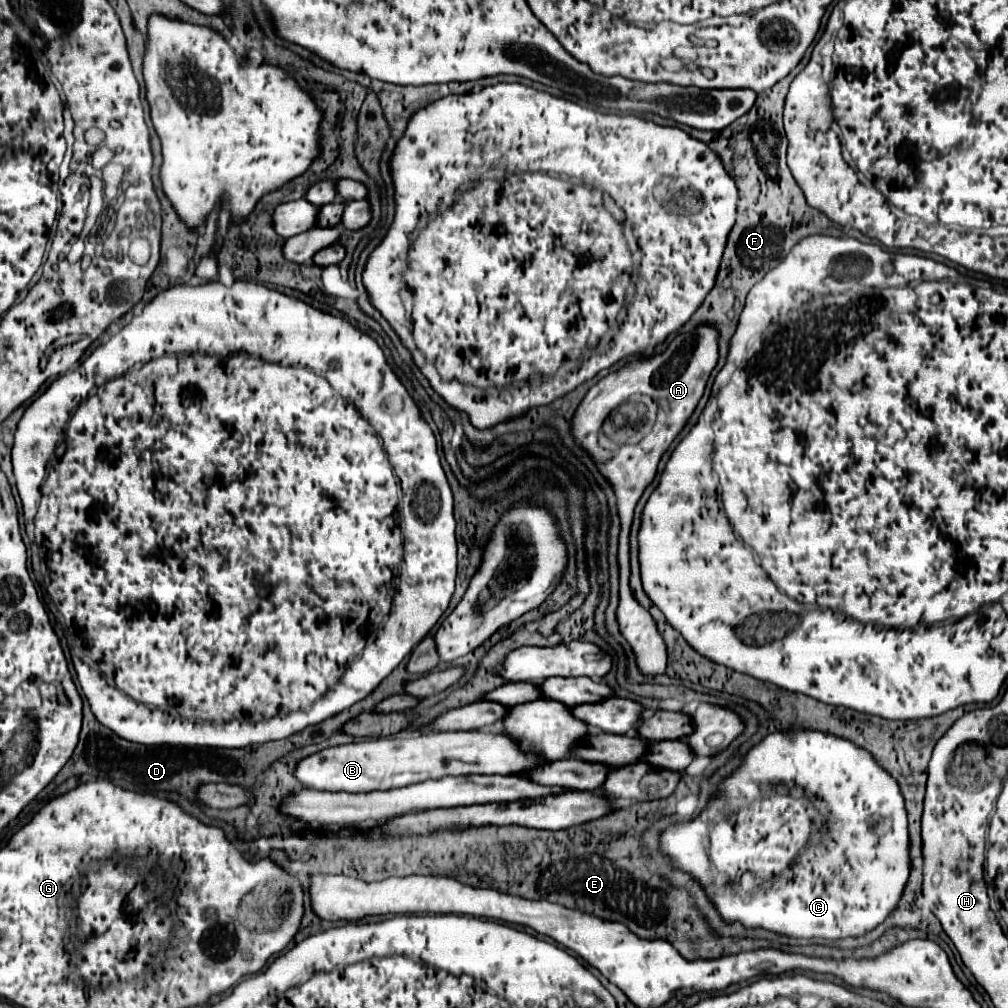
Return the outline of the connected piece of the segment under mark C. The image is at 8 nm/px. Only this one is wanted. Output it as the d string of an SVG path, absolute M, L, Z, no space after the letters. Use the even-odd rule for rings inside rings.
M782 729L782 731L774 731L774 733L766 735L758 745L754 745L746 753L746 757L742 759L740 769L734 771L730 777L726 777L718 785L718 793L720 795L716 799L712 799L698 817L694 817L690 821L672 823L672 825L668 825L662 831L662 835L660 835L660 853L664 857L668 857L668 861L670 861L670 865L674 869L684 871L694 881L698 881L713 904L718 897L724 897L724 901L726 901L726 893L724 891L710 891L714 881L718 881L720 877L724 877L730 883L734 883L742 893L752 895L748 905L742 907L744 913L736 915L736 921L742 923L746 929L756 929L758 927L758 929L766 929L766 931L772 931L772 933L778 933L778 935L794 937L794 939L818 937L818 939L838 941L838 939L846 939L846 937L864 937L866 933L874 931L880 923L884 923L890 917L892 909L898 907L898 901L902 897L902 889L906 889L906 881L910 879L910 869L912 869L912 861L910 861L910 835L908 835L908 813L906 813L906 807L904 807L902 791L898 791L898 781L886 769L882 769L882 765L878 765L878 761L874 761L870 751L854 745L852 741L840 739L836 735L824 735L820 731L810 731L810 729ZM820 833L828 833L830 841L822 843L816 849L810 849L810 845L816 843Z

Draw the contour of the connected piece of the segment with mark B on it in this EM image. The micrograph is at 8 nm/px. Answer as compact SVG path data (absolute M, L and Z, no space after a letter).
M452 731L452 733L430 733L408 739L372 739L350 745L338 745L322 749L298 763L294 775L304 787L320 791L348 791L368 793L378 789L396 789L422 783L428 779L440 779L446 775L510 775L522 769L536 767L544 761L530 757L518 749L518 745L504 733L482 733L482 731Z

